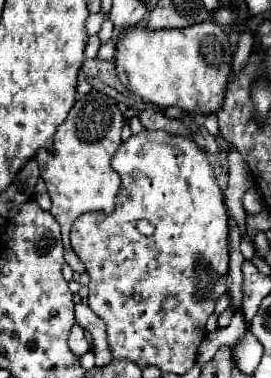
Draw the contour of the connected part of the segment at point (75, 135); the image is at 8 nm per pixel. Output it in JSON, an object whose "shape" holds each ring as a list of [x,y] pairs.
{"shape":[[[92,91],[84,97],[80,97],[74,107],[68,113],[68,119],[58,127],[54,137],[54,151],[40,149],[36,155],[36,161],[40,165],[40,177],[46,183],[48,195],[52,199],[50,213],[58,221],[62,229],[62,241],[64,241],[64,253],[66,263],[72,267],[76,275],[84,273],[84,263],[76,257],[74,249],[70,247],[70,227],[76,217],[88,211],[112,211],[116,203],[116,193],[120,189],[120,177],[110,167],[110,159],[118,145],[122,143],[120,131],[124,125],[124,117],[118,111],[114,99],[110,99],[104,93]]]}

